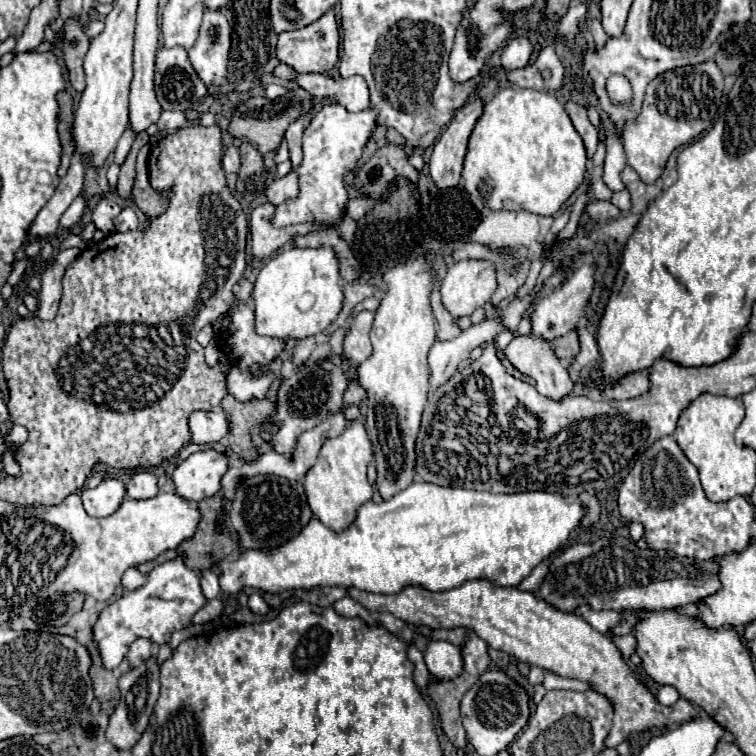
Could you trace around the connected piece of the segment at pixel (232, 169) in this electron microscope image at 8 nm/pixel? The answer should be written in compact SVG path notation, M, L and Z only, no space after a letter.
M234 146L226 148L222 166L224 166L226 174L238 174L238 170L240 170L240 152L238 152L238 148L234 148Z

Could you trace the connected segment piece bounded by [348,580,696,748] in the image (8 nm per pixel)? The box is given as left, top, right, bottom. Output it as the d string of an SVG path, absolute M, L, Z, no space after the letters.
M470 580L470 582L464 582L462 586L456 586L456 588L446 590L446 592L428 592L424 588L404 588L398 594L388 594L386 596L386 594L370 594L370 592L362 592L362 590L356 590L356 588L348 588L348 594L370 612L386 612L388 610L396 618L400 618L400 620L404 620L408 624L414 624L414 626L428 626L428 628L464 626L464 628L470 628L482 640L486 640L492 648L502 650L502 652L514 656L520 662L536 664L536 666L540 666L544 670L552 670L554 674L558 674L562 678L578 678L578 680L590 682L596 692L608 696L612 700L612 704L614 704L614 726L612 726L608 738L604 740L606 748L616 748L631 734L642 732L646 728L662 728L662 726L678 724L678 722L684 722L684 720L692 720L696 716L692 704L686 698L680 698L672 706L662 706L650 694L650 690L634 676L634 670L624 662L624 658L620 656L618 648L614 646L614 642L608 636L596 632L580 616L550 608L544 600L540 600L532 592L522 592L516 586L506 586L504 588L504 586L496 586L490 580Z

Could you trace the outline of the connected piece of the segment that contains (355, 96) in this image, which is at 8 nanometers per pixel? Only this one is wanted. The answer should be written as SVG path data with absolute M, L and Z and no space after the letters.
M298 74L296 84L312 96L318 98L330 98L350 112L358 112L368 108L368 86L362 76L350 76L346 78L334 78L330 74Z

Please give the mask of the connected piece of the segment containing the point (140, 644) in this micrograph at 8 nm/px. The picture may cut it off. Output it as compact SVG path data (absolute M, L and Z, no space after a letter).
M140 638L130 646L130 652L126 654L128 662L132 668L140 666L142 662L146 662L152 656L152 642L148 638Z

